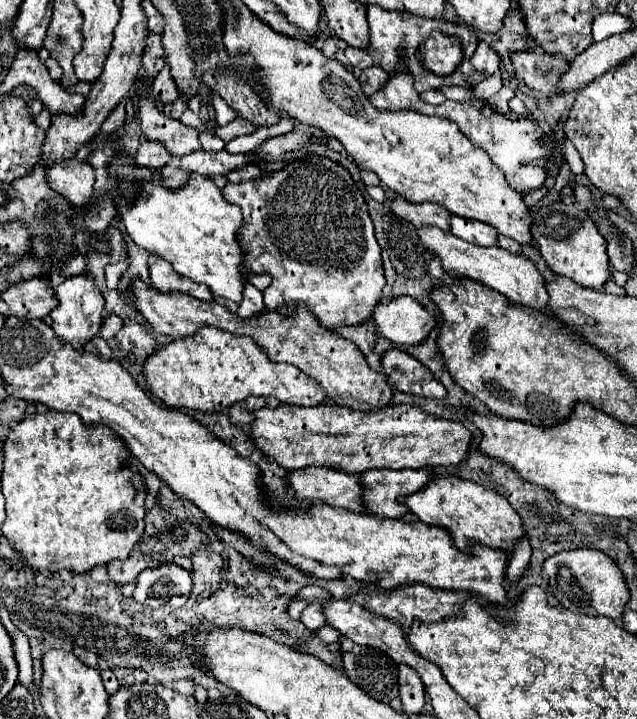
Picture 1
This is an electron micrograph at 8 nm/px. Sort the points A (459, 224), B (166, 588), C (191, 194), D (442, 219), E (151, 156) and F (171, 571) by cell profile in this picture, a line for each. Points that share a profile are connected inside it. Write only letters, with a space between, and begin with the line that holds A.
A
B F
C
D
E

